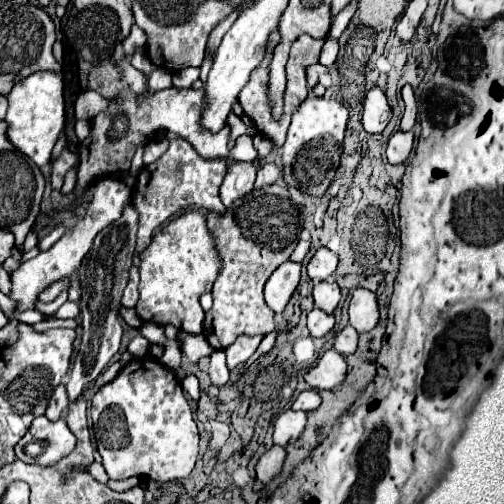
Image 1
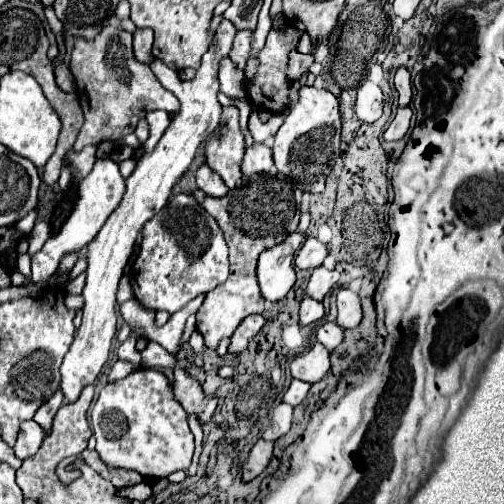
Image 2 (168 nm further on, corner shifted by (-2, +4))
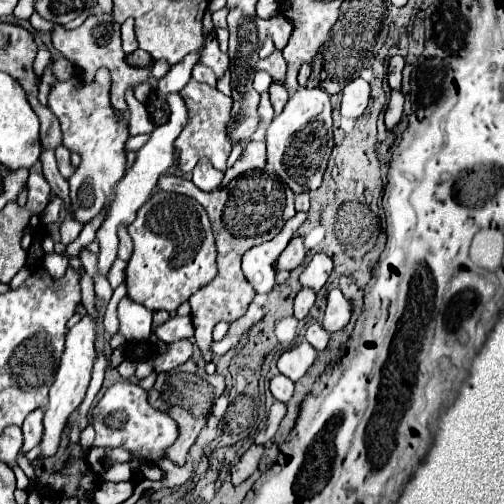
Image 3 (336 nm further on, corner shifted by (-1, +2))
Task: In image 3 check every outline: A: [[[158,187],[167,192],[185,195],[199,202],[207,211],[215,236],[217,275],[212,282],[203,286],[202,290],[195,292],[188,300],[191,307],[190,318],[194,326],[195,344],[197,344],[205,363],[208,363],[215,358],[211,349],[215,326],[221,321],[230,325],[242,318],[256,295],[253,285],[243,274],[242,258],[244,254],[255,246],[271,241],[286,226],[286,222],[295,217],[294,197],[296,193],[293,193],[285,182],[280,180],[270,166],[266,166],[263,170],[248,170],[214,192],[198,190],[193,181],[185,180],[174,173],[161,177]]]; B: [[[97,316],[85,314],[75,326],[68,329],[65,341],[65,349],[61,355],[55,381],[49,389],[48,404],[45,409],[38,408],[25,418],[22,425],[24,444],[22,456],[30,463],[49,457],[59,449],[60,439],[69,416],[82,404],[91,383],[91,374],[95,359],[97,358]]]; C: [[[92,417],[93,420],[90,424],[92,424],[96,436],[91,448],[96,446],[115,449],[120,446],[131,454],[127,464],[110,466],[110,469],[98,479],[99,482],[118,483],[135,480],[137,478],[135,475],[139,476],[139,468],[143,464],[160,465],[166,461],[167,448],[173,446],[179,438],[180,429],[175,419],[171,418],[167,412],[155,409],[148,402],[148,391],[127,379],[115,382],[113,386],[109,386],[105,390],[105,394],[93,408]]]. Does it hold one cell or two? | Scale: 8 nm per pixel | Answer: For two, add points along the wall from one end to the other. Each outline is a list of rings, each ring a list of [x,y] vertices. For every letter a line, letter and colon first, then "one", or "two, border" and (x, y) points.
A: one
B: two, border (44, 409), (42, 438), (34, 447), (22, 453)
C: one

